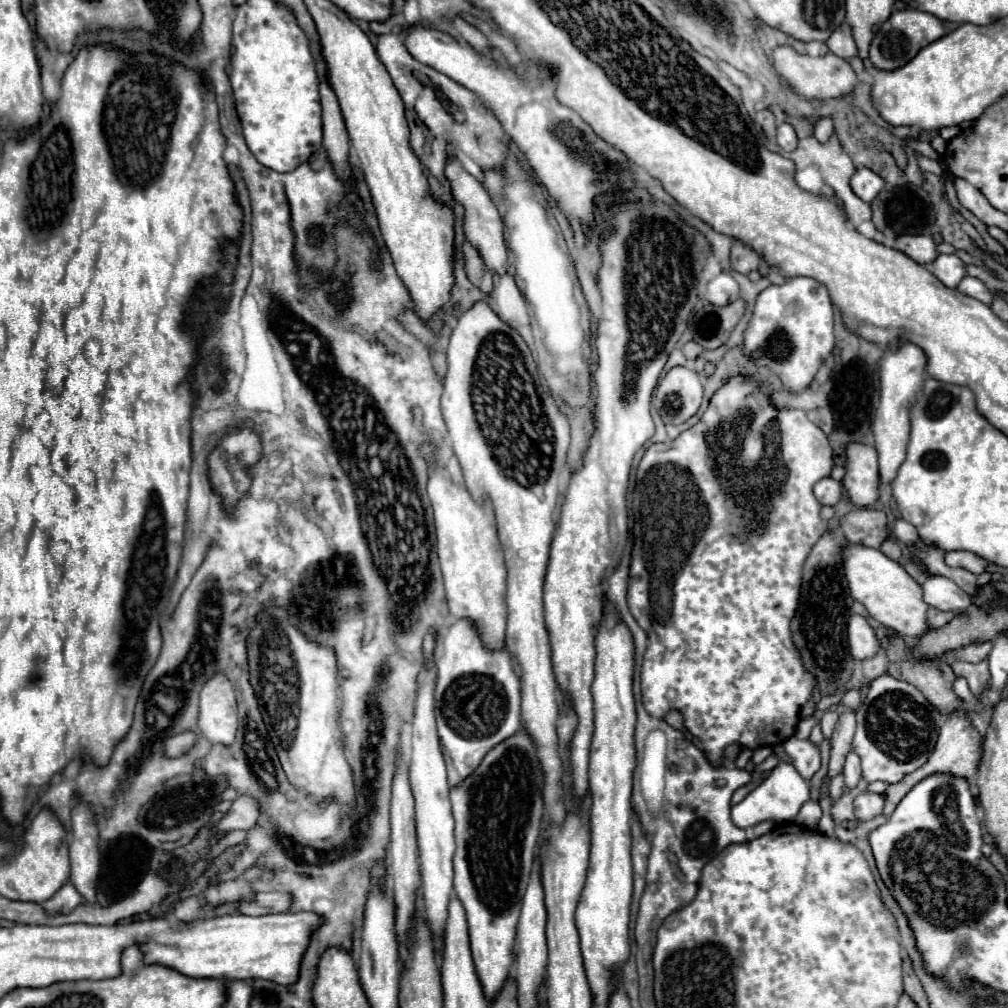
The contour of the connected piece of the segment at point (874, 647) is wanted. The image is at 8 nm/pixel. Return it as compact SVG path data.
M852 615L848 621L848 643L854 659L870 659L880 651L878 639L862 615Z

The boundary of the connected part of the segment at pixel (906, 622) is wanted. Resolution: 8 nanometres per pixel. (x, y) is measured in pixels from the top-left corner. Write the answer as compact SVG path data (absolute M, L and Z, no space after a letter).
M848 545L844 551L844 573L852 597L860 601L876 621L898 631L900 635L916 639L924 637L930 631L930 627L926 625L928 605L922 599L922 587L906 573L900 563L888 559L880 549Z

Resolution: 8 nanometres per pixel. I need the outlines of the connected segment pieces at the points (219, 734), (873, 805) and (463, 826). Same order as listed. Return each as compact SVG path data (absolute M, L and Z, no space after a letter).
M216 673L200 691L198 729L210 743L232 745L238 729L236 697L230 681Z
M862 793L860 797L856 797L854 801L854 815L860 821L868 821L874 819L882 813L884 807L884 797L882 795L874 795L874 793Z
M518 731L510 739L496 745L480 763L480 767L458 787L450 791L452 813L456 821L454 839L456 839L456 853L454 853L454 891L460 903L466 909L468 917L468 931L470 931L470 945L472 945L472 959L484 989L488 1003L492 1003L508 977L512 975L514 965L514 939L516 939L516 923L522 909L522 895L526 891L530 871L534 865L534 851L540 837L544 801L542 801L542 787L544 775L540 763L536 759L536 749L532 739Z

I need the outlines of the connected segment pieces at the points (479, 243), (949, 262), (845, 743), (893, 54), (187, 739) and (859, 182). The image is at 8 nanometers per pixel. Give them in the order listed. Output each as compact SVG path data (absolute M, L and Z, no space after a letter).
M450 159L446 165L446 177L452 183L452 195L458 203L464 205L466 209L466 221L464 221L464 233L470 245L478 249L482 261L486 261L486 267L498 275L508 273L508 251L504 243L504 223L498 215L498 209L494 207L492 199L488 197L486 189L470 175L464 171L462 163L458 159Z
M938 255L936 261L930 265L930 271L946 287L958 287L958 283L966 275L966 265L956 255Z
M854 711L842 713L832 735L832 751L830 751L830 765L828 765L830 777L842 771L846 753L850 751L850 745L852 745L854 731L856 731L856 713Z
M902 9L894 11L886 23L880 25L878 33L872 39L870 45L870 61L878 69L898 69L906 65L922 47L930 45L932 41L940 39L944 35L942 21L930 13L922 13L918 9Z
M186 731L186 733L180 733L180 735L170 735L166 739L166 755L168 757L178 757L182 753L186 753L196 741L196 735Z
M858 169L852 177L852 191L866 203L870 203L884 189L884 179L872 169Z

